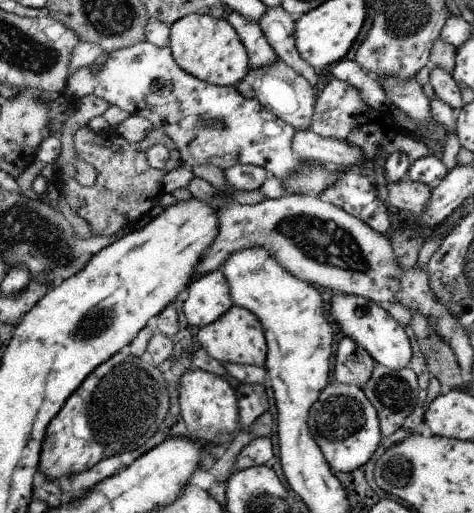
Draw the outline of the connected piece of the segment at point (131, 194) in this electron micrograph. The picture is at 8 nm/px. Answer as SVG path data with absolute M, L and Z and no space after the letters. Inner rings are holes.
M84 126L76 132L73 140L76 160L84 160L95 168L96 182L90 187L59 186L59 190L66 198L63 204L67 203L77 216L86 220L97 236L120 235L149 216L153 208L161 204L164 194L163 176L181 165L177 145L163 131L157 129L151 131L143 140L130 143L125 140L125 137L109 128L95 132L88 126ZM155 144L163 144L169 150L169 158L162 169L154 169L147 163L147 150Z

